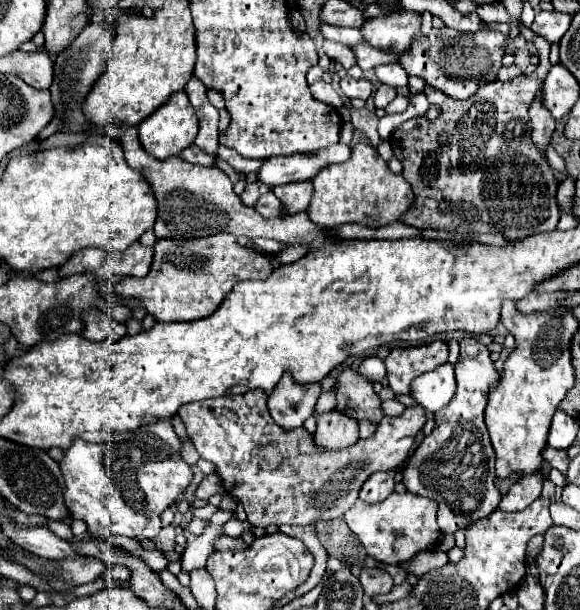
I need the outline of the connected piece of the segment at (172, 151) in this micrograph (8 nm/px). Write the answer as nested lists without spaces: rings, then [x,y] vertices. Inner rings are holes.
[[[184,91],[170,95],[170,99],[158,111],[154,111],[154,115],[146,117],[138,125],[138,137],[142,147],[146,149],[146,153],[150,153],[156,159],[168,159],[172,155],[178,155],[182,149],[194,143],[196,133],[198,133],[198,117],[196,111],[190,107],[188,95]]]

